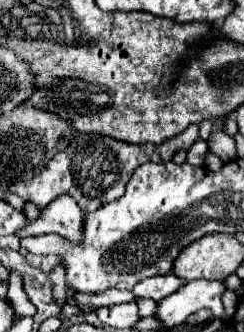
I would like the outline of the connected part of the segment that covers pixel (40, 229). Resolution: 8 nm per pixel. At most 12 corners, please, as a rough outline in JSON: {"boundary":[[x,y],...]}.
{"boundary":[[61,195],[35,223],[17,231],[23,238],[57,233],[79,245],[85,213]]}

